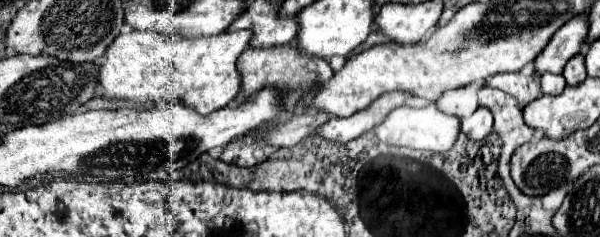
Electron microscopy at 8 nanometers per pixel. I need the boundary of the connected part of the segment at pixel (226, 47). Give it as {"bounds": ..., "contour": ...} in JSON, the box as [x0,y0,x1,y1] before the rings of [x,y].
{"bounds":[96,29,252,115],"contour":[[[248,29],[236,31],[236,33],[220,33],[212,37],[164,37],[162,33],[138,33],[130,31],[124,35],[118,35],[106,49],[106,61],[102,61],[96,71],[98,85],[102,87],[100,97],[110,101],[134,101],[134,103],[154,103],[154,105],[166,105],[170,101],[180,101],[194,111],[208,115],[212,111],[218,111],[226,107],[230,101],[238,97],[240,91],[240,73],[236,71],[236,61],[240,53],[248,47],[248,41],[252,39],[252,33]]]}

